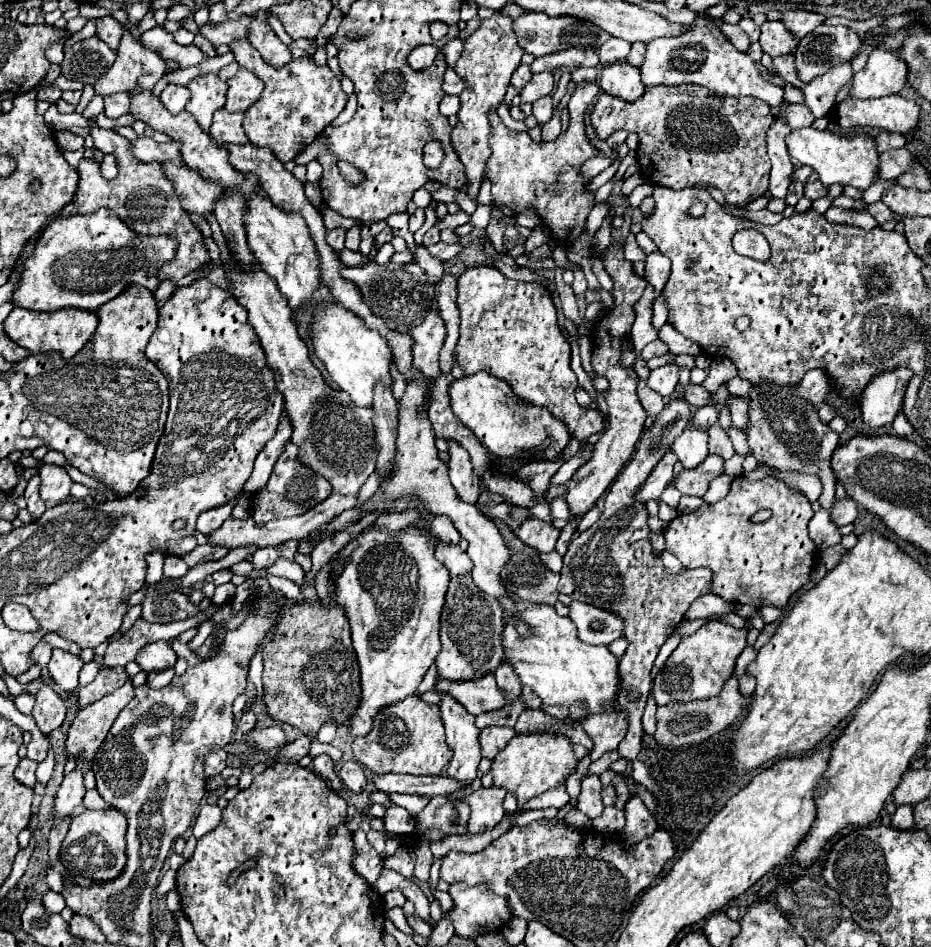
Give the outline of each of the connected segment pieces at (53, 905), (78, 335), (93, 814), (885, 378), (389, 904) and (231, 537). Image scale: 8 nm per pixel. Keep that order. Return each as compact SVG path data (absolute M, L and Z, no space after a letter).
M47 890L43 896L43 904L45 904L47 912L61 912L65 908L65 898L53 890Z
M15 308L7 320L3 322L5 334L19 346L27 348L31 354L47 354L47 352L57 352L61 358L73 358L85 342L93 336L99 320L91 312L73 312L73 308L65 308L61 312L33 312L25 308Z
M85 810L73 818L73 824L61 844L59 860L65 870L75 878L89 878L109 882L121 876L125 870L125 832L127 820L119 810Z
M907 366L873 376L861 398L861 414L867 426L881 428L895 420L911 376L913 372L909 372Z
M391 890L383 896L383 901L385 909L403 907L406 902L406 897L399 890Z
M331 494L327 500L323 500L321 504L317 504L317 508L311 508L309 512L301 514L301 516L293 516L293 518L279 518L279 520L273 520L273 522L267 522L267 524L255 524L251 516L247 518L227 518L223 522L223 526L215 532L209 534L209 544L211 546L221 546L221 548L227 548L227 550L235 550L235 548L241 548L241 546L257 546L257 548L271 548L271 546L277 546L277 544L283 544L287 540L305 540L313 530L317 530L321 524L327 524L333 516L341 514L343 510L349 510L353 508L357 502L355 496L341 496L341 494Z

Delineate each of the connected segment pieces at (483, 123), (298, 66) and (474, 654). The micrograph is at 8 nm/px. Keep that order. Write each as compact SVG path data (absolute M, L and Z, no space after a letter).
M493 16L493 18L481 20L479 28L463 42L465 44L463 54L453 68L463 78L465 90L459 94L459 100L461 100L461 108L457 112L459 122L451 132L451 146L465 166L467 180L469 180L467 194L473 200L477 200L481 176L483 176L485 164L491 156L491 148L489 148L491 124L489 124L487 116L489 116L489 112L497 110L499 104L503 102L511 74L517 70L521 56L523 56L521 48L515 42L517 36L513 36L511 24L513 24L513 20L509 16Z
M233 40L229 44L239 66L255 72L263 82L265 90L261 98L247 108L243 118L243 130L249 142L257 146L267 146L281 162L291 162L305 146L309 146L345 108L347 94L341 90L339 78L329 66L317 66L313 58L293 58L283 68L273 68L265 64L259 52L249 44L249 40Z
M469 574L451 576L441 610L441 652L435 660L439 676L447 680L471 680L487 672L495 672L501 664L501 624L503 608L495 596L481 592Z

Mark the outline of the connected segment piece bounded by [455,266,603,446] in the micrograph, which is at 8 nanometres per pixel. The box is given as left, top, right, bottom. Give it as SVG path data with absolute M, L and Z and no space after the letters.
M493 266L467 268L457 280L457 308L461 312L461 336L455 348L455 364L463 370L465 376L471 372L485 370L505 380L519 398L535 406L545 406L553 414L557 414L557 418L567 424L569 434L581 440L581 446L585 446L587 436L603 428L603 414L597 408L589 408L589 410L581 408L575 400L577 376L569 368L569 358L571 358L569 342L557 324L555 304L545 286L535 282L525 284L525 282L509 280Z

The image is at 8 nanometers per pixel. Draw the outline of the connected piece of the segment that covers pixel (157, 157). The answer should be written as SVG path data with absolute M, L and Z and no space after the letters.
M139 136L137 140L129 142L131 152L135 158L145 160L145 162L161 162L161 160L177 160L179 156L179 144L177 142L167 142L167 144L159 144L153 138L147 136Z

